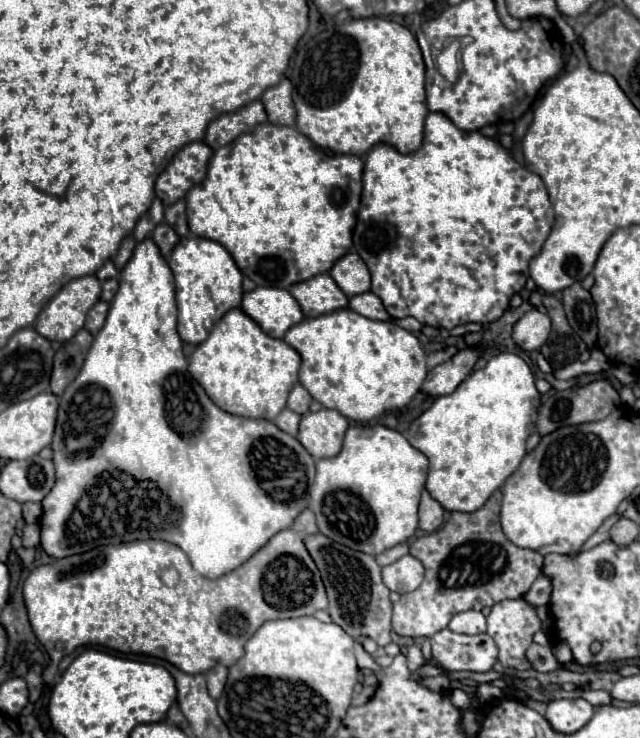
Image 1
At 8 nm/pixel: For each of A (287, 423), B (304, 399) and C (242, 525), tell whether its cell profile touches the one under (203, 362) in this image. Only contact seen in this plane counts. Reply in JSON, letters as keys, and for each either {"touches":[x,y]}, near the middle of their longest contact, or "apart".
{"A":{"touches":[279,412]},"B":{"touches":[289,392]},"C":{"touches":[215,403]}}

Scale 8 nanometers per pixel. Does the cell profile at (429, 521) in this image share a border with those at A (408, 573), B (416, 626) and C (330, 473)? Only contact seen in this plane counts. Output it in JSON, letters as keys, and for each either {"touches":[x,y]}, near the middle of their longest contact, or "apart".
{"A":"apart","B":{"touches":[436,530]},"C":{"touches":[418,509]}}

